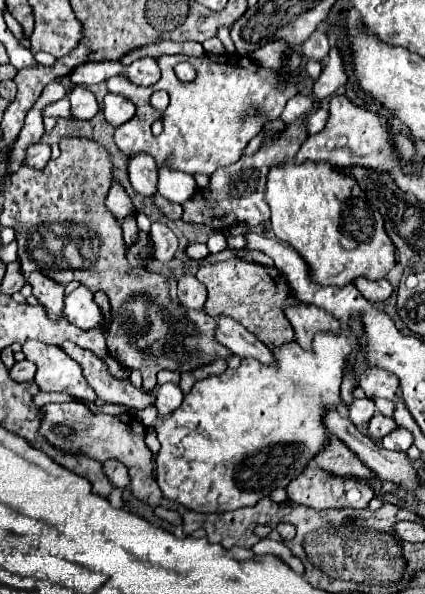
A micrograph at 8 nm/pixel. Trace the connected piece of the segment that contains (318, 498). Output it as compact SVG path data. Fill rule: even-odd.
M319 468L303 469L301 475L297 475L289 485L287 485L287 495L293 503L311 507L317 511L336 508L365 509L375 495L370 482L363 482L359 479L341 477L331 474Z

